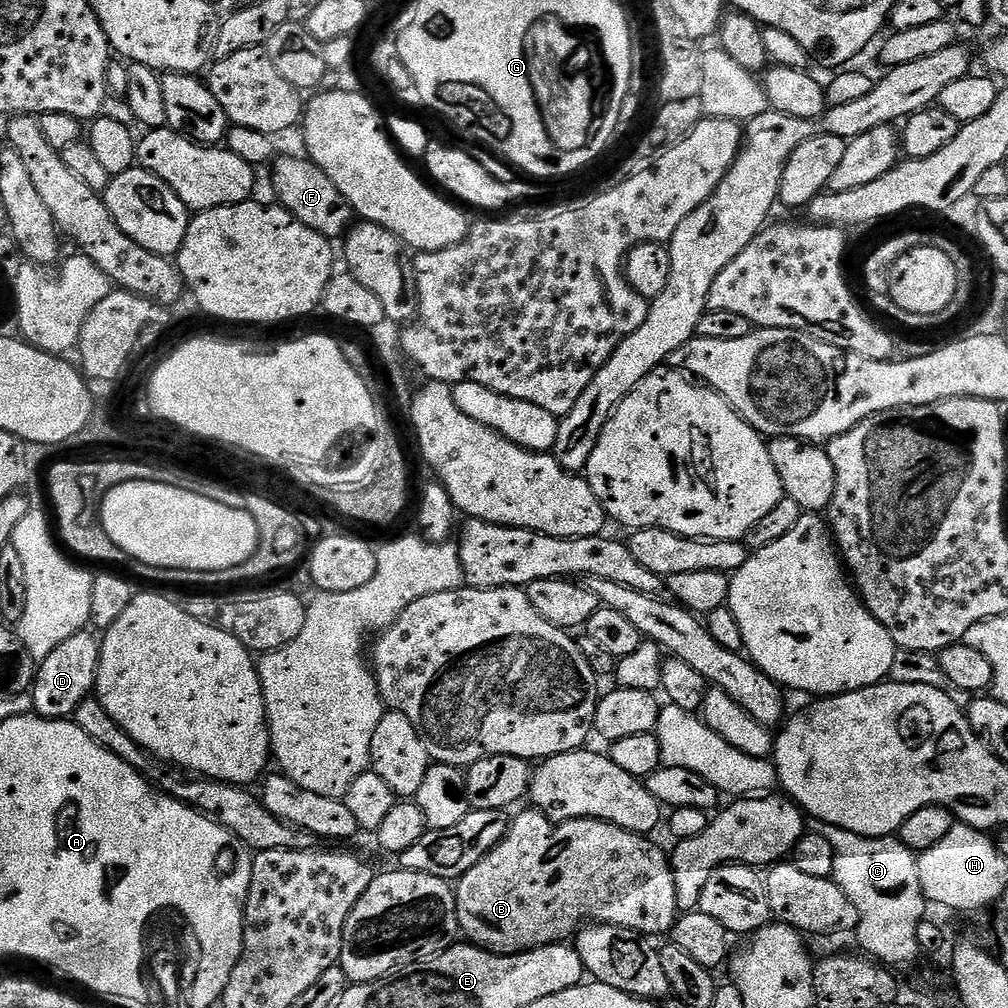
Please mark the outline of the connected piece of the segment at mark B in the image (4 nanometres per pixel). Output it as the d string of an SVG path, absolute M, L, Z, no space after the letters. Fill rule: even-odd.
M527 810L511 817L508 833L502 838L498 846L494 846L483 858L466 874L455 881L456 913L460 923L460 931L475 947L484 948L488 952L496 952L499 956L513 956L516 952L529 952L531 948L541 948L547 944L558 944L575 937L582 926L589 922L597 924L616 924L618 927L626 927L630 931L643 933L648 938L655 938L659 932L671 933L677 922L678 913L681 911L676 893L676 883L672 873L672 861L667 851L663 852L658 845L647 835L639 832L631 832L625 828L619 828L613 824L607 824L605 820L551 820L543 812Z

